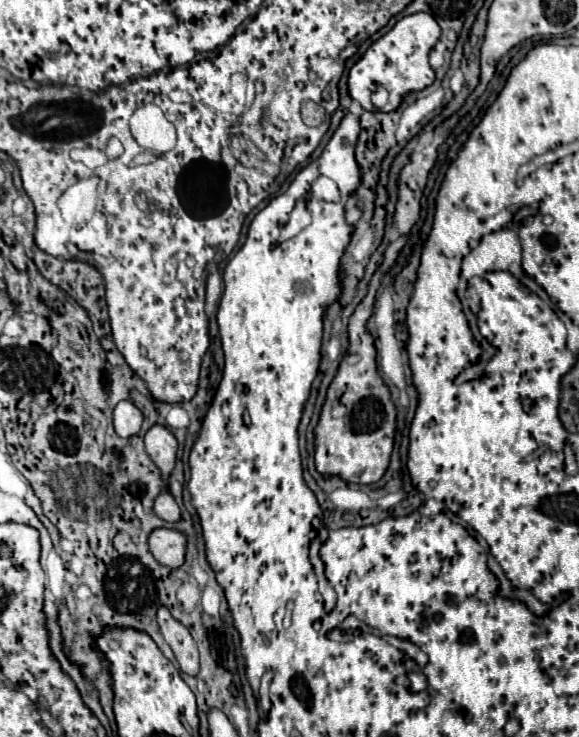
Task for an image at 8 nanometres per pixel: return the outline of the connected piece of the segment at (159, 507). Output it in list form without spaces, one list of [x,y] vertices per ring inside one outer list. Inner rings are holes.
[[[166,492],[156,498],[154,514],[160,516],[162,520],[166,520],[166,522],[180,522],[180,518],[182,518],[176,500],[174,500],[170,494],[166,494]]]

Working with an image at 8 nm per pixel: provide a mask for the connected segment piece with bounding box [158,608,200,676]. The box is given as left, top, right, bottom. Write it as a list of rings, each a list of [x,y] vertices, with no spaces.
[[[166,608],[158,610],[158,626],[160,626],[164,640],[170,644],[180,664],[180,670],[186,672],[188,676],[196,676],[200,672],[200,660],[198,660],[198,648],[188,628],[178,624],[178,620],[174,620]]]

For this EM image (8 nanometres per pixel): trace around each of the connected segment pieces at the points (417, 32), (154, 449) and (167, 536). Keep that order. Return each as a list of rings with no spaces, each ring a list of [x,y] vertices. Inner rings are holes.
[[[418,12],[412,16],[400,18],[394,24],[394,28],[388,34],[384,34],[380,40],[376,40],[366,50],[366,54],[352,66],[350,78],[348,78],[350,96],[358,100],[360,104],[370,104],[370,94],[372,94],[371,101],[375,110],[381,110],[386,103],[387,105],[382,109],[383,112],[398,110],[402,104],[402,98],[408,92],[424,90],[430,86],[430,82],[436,80],[434,70],[428,62],[428,56],[438,40],[440,40],[440,28],[430,14]],[[376,84],[380,85],[376,88]]]
[[[156,424],[146,432],[144,444],[146,444],[146,454],[152,458],[156,466],[160,466],[162,476],[166,478],[176,464],[176,452],[178,452],[176,436],[166,426]]]
[[[156,528],[148,536],[152,556],[162,564],[174,564],[174,560],[186,560],[186,536],[174,528]]]

